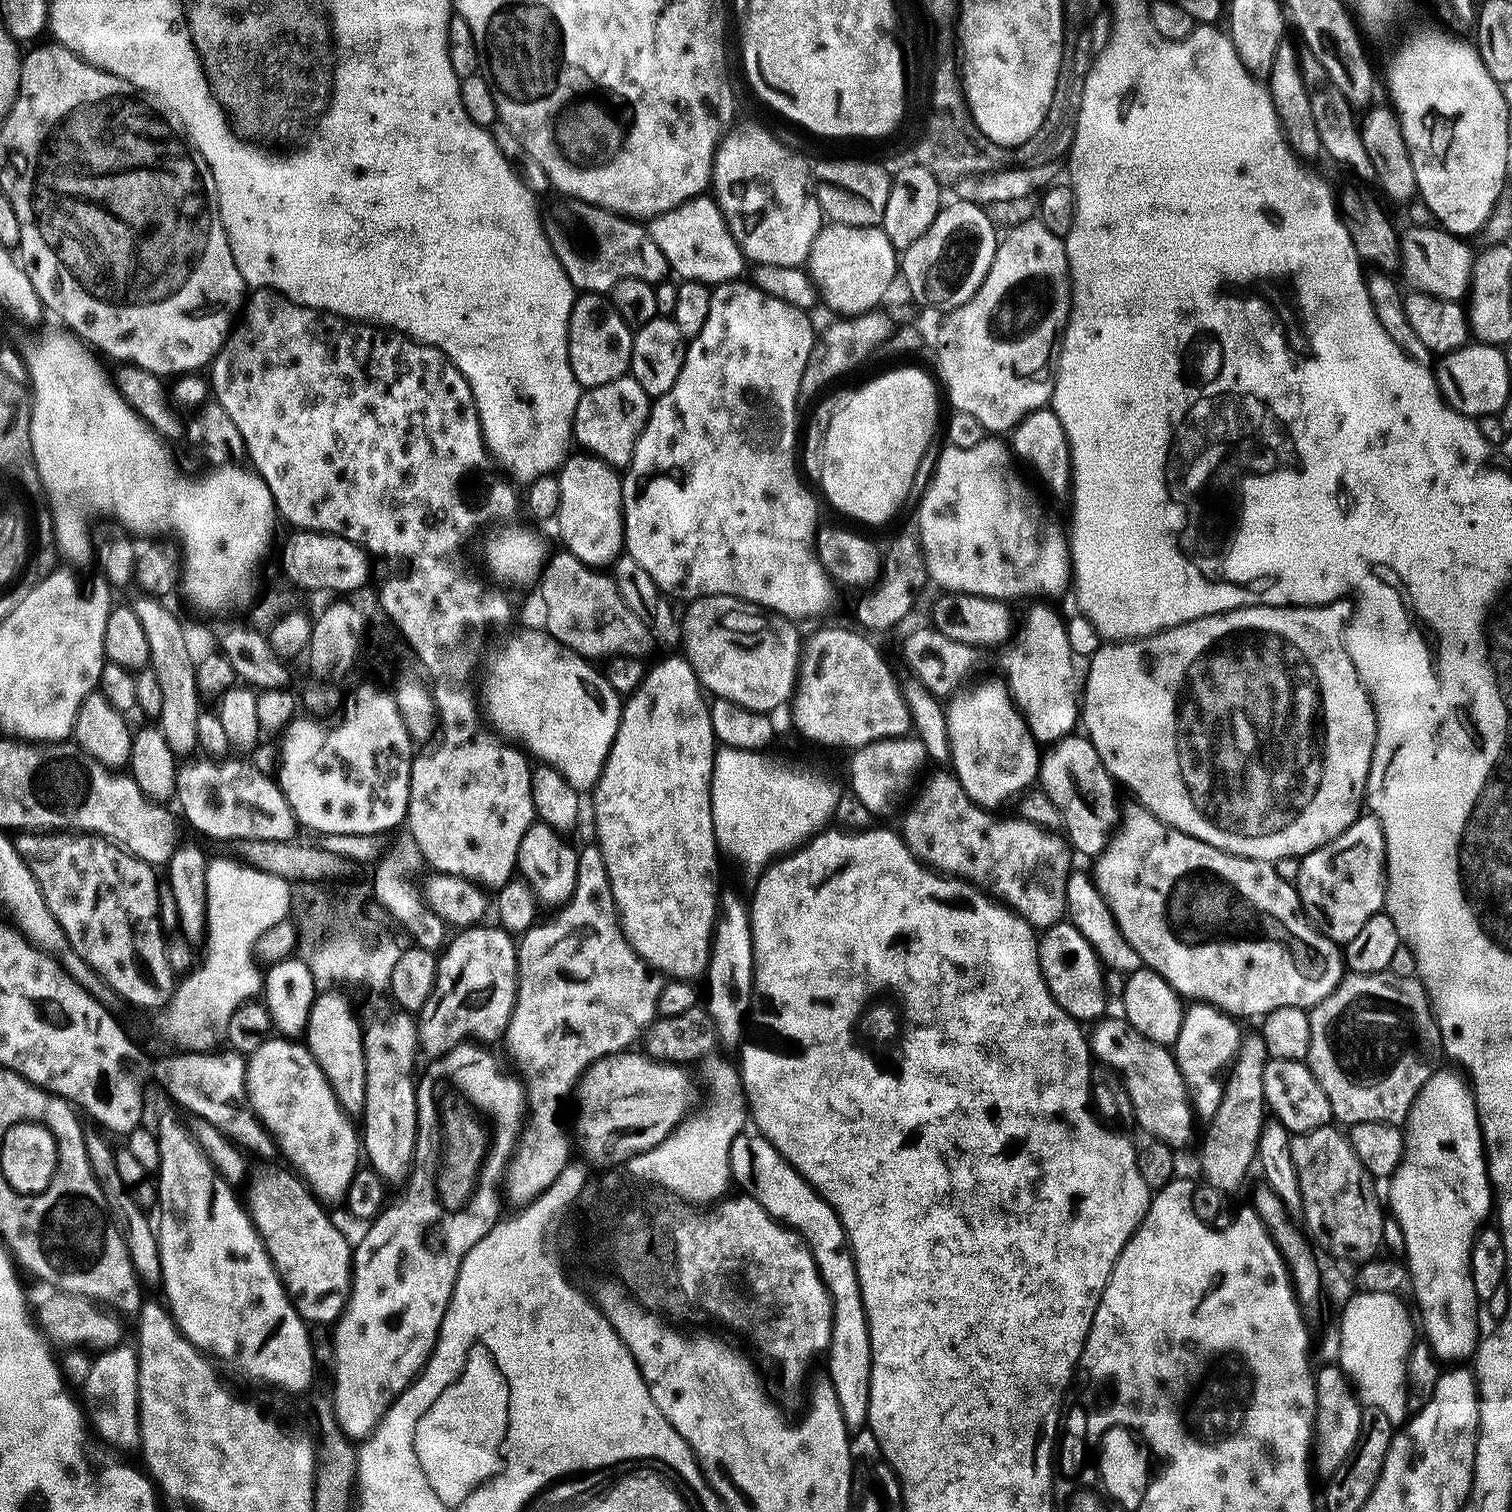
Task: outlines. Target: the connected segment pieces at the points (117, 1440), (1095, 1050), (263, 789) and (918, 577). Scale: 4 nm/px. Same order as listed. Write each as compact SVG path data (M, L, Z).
M135 1347L103 1349L93 1359L90 1378L82 1385L82 1408L91 1431L116 1448L140 1447L140 1395L138 1394L138 1352Z
M1104 1018L1095 1025L1090 1032L1090 1051L1101 1065L1112 1068L1124 1081L1126 1090L1130 1094L1132 1111L1135 1123L1145 1128L1149 1137L1164 1140L1173 1150L1181 1150L1192 1140L1192 1120L1194 1121L1194 1109L1190 1099L1188 1085L1184 1083L1184 1076L1180 1073L1180 1067L1176 1064L1175 1055L1165 1045L1150 1042L1138 1030L1134 1030L1131 1024L1123 1018L1108 1020Z
M188 758L188 760L179 765L176 769L176 794L175 803L180 803L180 808L184 811L184 816L201 832L204 836L209 836L212 840L237 840L243 842L246 840L291 840L297 835L298 825L296 816L292 813L292 808L288 805L288 799L280 792L280 787L275 779L272 780L264 772L259 772L252 764L247 764L244 760L232 760L233 758L200 758L204 760L192 760L196 758Z
M915 535L900 536L882 552L882 567L874 583L867 589L868 592L856 604L856 620L859 627L873 628L876 632L884 632L892 628L912 608L916 600L916 592L929 583L928 567L924 564L924 554Z

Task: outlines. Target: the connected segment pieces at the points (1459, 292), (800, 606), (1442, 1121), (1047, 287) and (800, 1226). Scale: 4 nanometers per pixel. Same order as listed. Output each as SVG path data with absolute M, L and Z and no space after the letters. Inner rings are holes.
M1439 226L1412 228L1400 238L1402 272L1413 280L1415 287L1443 300L1463 301L1472 287L1473 249L1468 249L1463 239L1445 232Z
M737 278L730 280L726 284L717 284L712 288L712 297L710 298L710 314L706 314L706 326L702 326L702 330L697 336L691 337L690 343L687 345L684 361L682 362L682 370L678 374L678 382L674 382L674 386L666 394L655 397L651 401L648 409L648 421L644 423L644 429L640 432L640 436L636 439L634 446L634 454L632 460L628 464L626 471L622 476L624 486L624 547L627 555L634 558L634 562L638 562L638 566L642 566L642 570L646 570L646 574L650 574L650 578L654 578L654 582L659 586L661 593L665 597L677 596L683 602L691 602L699 600L702 596L733 596L735 600L744 600L747 604L757 604L759 608L776 613L777 616L786 616L793 622L801 622L807 616L816 616L832 598L833 581L830 579L824 567L820 565L814 553L814 537L818 527L816 521L816 500L810 493L804 489L804 484L800 481L801 473L798 471L798 428L796 432L796 402L800 397L800 383L802 382L803 371L806 370L807 359L810 358L812 347L818 339L817 333L812 333L812 320L807 311L802 308L795 308L786 302L782 302L782 298L774 298L770 294L766 294L761 288L756 287L751 282L745 282L743 279Z
M1438 1070L1426 1082L1426 1086L1422 1086L1422 1090L1418 1090L1418 1094L1414 1098L1414 1102L1408 1111L1408 1118L1402 1125L1404 1133L1404 1157L1396 1172L1390 1177L1392 1184L1388 1188L1388 1204L1392 1207L1391 1215L1398 1222L1398 1226L1402 1230L1402 1238L1404 1239L1403 1255L1406 1257L1408 1265L1408 1278L1410 1281L1410 1292L1416 1295L1416 1304L1420 1307L1420 1320L1424 1323L1423 1339L1432 1348L1437 1358L1447 1362L1464 1362L1464 1360L1473 1355L1478 1347L1478 1341L1481 1339L1482 1331L1476 1325L1476 1307L1478 1301L1476 1291L1474 1290L1474 1282L1470 1278L1470 1250L1472 1249L1472 1240L1476 1233L1480 1231L1484 1220L1488 1216L1488 1211L1494 1208L1494 1193L1492 1191L1492 1181L1488 1179L1488 1162L1484 1154L1484 1136L1480 1132L1480 1119L1476 1113L1476 1098L1472 1095L1471 1087L1466 1083L1463 1075L1455 1076L1452 1072L1444 1072Z
M1032 218L1027 222L1017 223L1011 227L1010 232L1002 236L996 245L996 257L992 260L986 278L978 286L978 290L962 306L951 309L948 316L940 324L940 333L936 336L936 364L940 367L939 383L948 391L948 400L957 412L965 412L978 422L982 422L985 433L992 432L1011 433L1016 425L1028 415L1029 412L1041 411L1051 401L1052 390L1056 382L1056 365L1060 358L1060 345L1064 334L1064 327L1068 325L1068 316L1072 313L1072 276L1068 273L1068 255L1064 249L1061 237L1050 234L1046 226L1039 219Z
M736 1136L729 1150L729 1170L731 1179L736 1184L740 1183L744 1187L743 1191L760 1203L762 1210L768 1212L772 1219L796 1232L812 1253L821 1282L832 1302L832 1333L826 1353L827 1383L838 1398L846 1427L849 1430L863 1429L868 1422L870 1400L870 1336L856 1263L840 1220L820 1193L789 1164L788 1159L765 1136Z

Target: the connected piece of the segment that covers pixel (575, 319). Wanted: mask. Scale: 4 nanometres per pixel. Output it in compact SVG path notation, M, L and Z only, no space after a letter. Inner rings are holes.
M600 294L577 295L568 323L568 361L581 389L606 386L631 369L633 335L633 329L618 318L611 299Z

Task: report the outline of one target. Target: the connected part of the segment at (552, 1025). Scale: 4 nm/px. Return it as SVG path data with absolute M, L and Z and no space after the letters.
M581 847L579 849L578 878L574 886L574 894L570 897L567 904L563 905L559 910L553 911L556 913L553 914L552 920L541 919L539 922L533 924L527 932L519 937L518 947L516 949L516 978L518 981L516 986L516 1009L513 1010L512 1017L508 1023L506 1041L508 1040L508 1052L516 1059L516 1064L520 1067L521 1072L519 1072L519 1075L526 1085L526 1108L528 1111L526 1127L521 1131L517 1148L506 1173L506 1196L507 1199L509 1196L516 1203L516 1206L529 1204L530 1201L542 1195L552 1185L554 1178L558 1178L558 1174L562 1174L562 1170L568 1167L570 1161L573 1159L573 1137L570 1135L570 1132L570 1137L568 1137L568 1132L564 1129L563 1122L560 1121L560 1107L563 1106L564 1099L571 1092L573 1095L574 1089L581 1083L581 1077L584 1076L592 1064L631 1049L635 1045L632 1043L636 1039L637 1043L647 1033L648 1028L652 1025L652 1021L657 1019L658 1013L656 1007L658 1006L658 998L660 997L660 991L665 986L665 981L640 959L640 955L632 949L630 942L624 937L624 929L620 927L620 913L616 911L616 903L612 897L612 887L610 886L610 878L606 874L604 859L602 858L599 847L591 847L584 849Z

